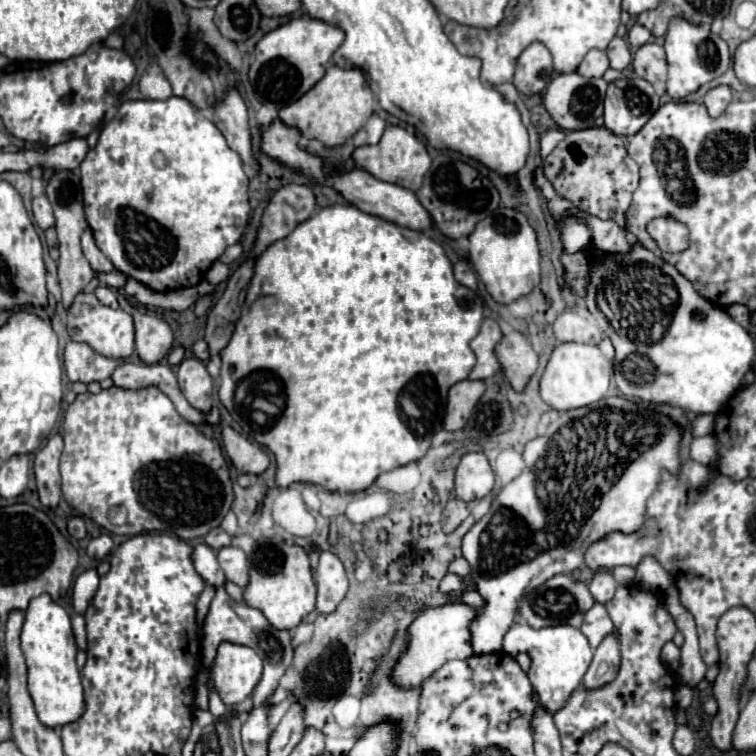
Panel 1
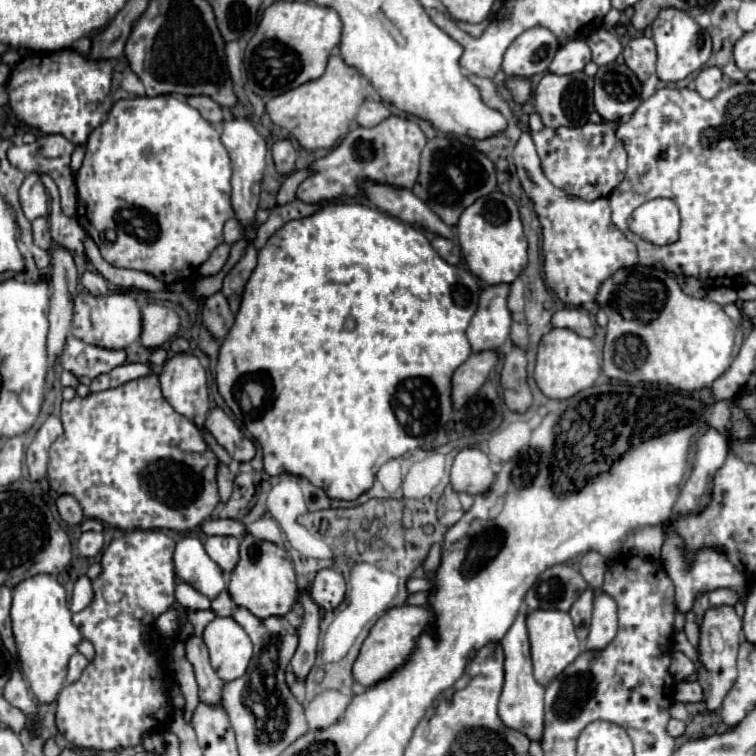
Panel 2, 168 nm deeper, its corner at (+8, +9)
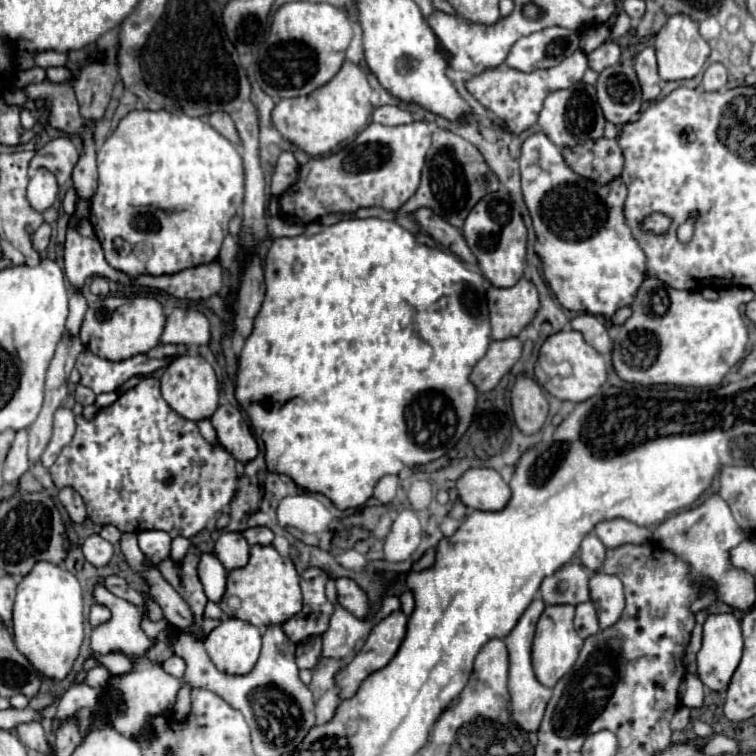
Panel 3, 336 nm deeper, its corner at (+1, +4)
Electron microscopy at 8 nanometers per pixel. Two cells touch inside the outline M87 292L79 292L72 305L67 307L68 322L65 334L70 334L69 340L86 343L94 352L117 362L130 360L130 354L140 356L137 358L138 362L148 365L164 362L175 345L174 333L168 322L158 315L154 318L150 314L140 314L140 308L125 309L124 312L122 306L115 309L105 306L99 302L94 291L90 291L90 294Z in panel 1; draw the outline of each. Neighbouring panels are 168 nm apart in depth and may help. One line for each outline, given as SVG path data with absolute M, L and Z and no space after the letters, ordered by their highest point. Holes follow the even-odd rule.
M84 290L79 292L72 305L67 307L68 322L65 334L70 334L69 340L74 342L86 343L94 352L106 357L124 362L130 360L128 356L135 354L135 333L132 315L122 306L112 308L99 302L94 291Z
M130 308L135 333L135 356L138 362L144 364L156 364L164 362L172 349L174 333L168 322L150 314L140 314L140 308Z

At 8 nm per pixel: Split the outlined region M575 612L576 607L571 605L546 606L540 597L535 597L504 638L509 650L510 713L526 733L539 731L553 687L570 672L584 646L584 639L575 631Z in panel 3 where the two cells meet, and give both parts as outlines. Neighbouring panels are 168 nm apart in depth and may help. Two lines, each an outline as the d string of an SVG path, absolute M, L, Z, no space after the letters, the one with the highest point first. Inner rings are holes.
M535 597L531 605L523 611L523 615L516 622L516 626L511 630L511 633L508 634L507 638L504 638L507 650L509 650L508 692L511 695L510 713L516 724L526 733L539 731L547 703L549 703L552 695L552 689L543 686L535 677L532 664L532 646L536 625L545 608L546 604L543 603L543 600L540 597Z
M568 604L546 606L536 625L532 646L532 664L535 677L543 686L553 689L559 679L568 674L584 646L584 639L574 626L576 607Z

